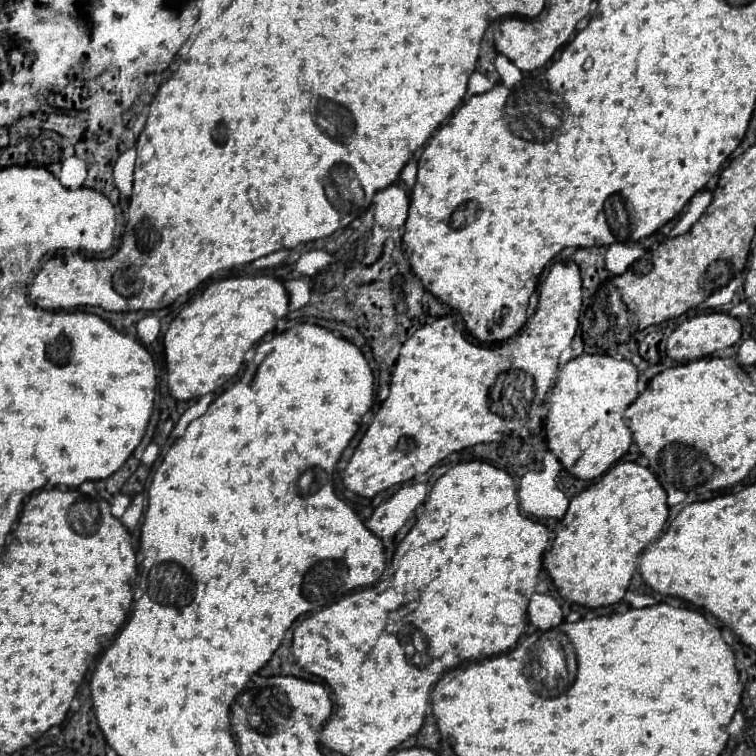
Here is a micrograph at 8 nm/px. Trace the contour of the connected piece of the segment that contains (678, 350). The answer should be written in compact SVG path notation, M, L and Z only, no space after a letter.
M706 313L684 321L668 337L668 355L674 361L694 361L740 339L740 321L728 313Z

